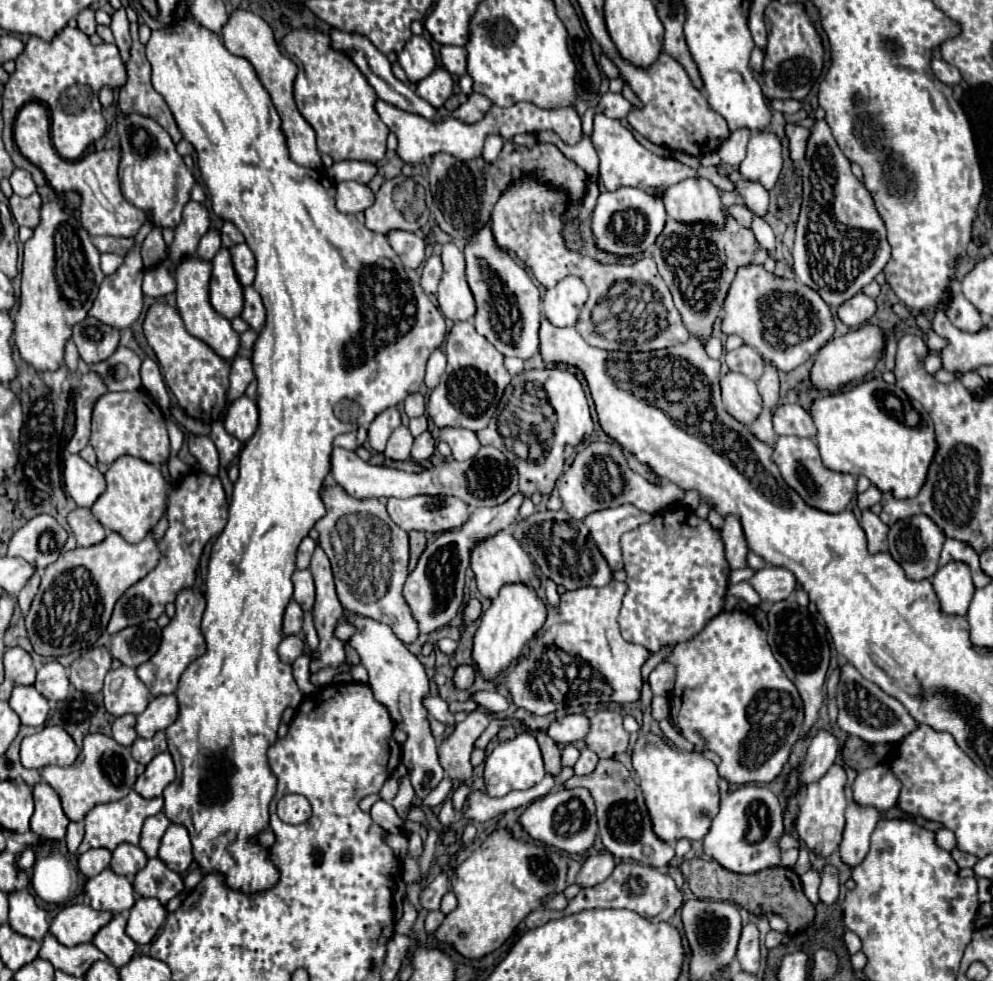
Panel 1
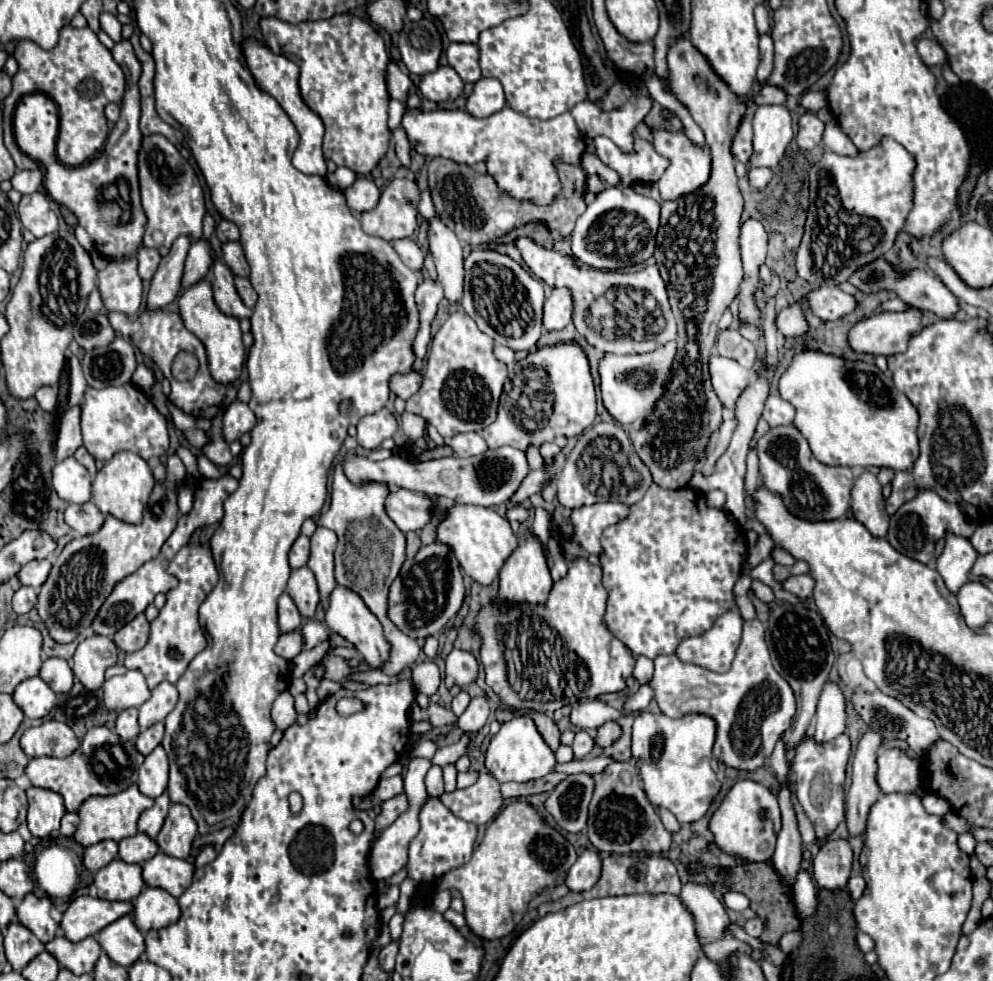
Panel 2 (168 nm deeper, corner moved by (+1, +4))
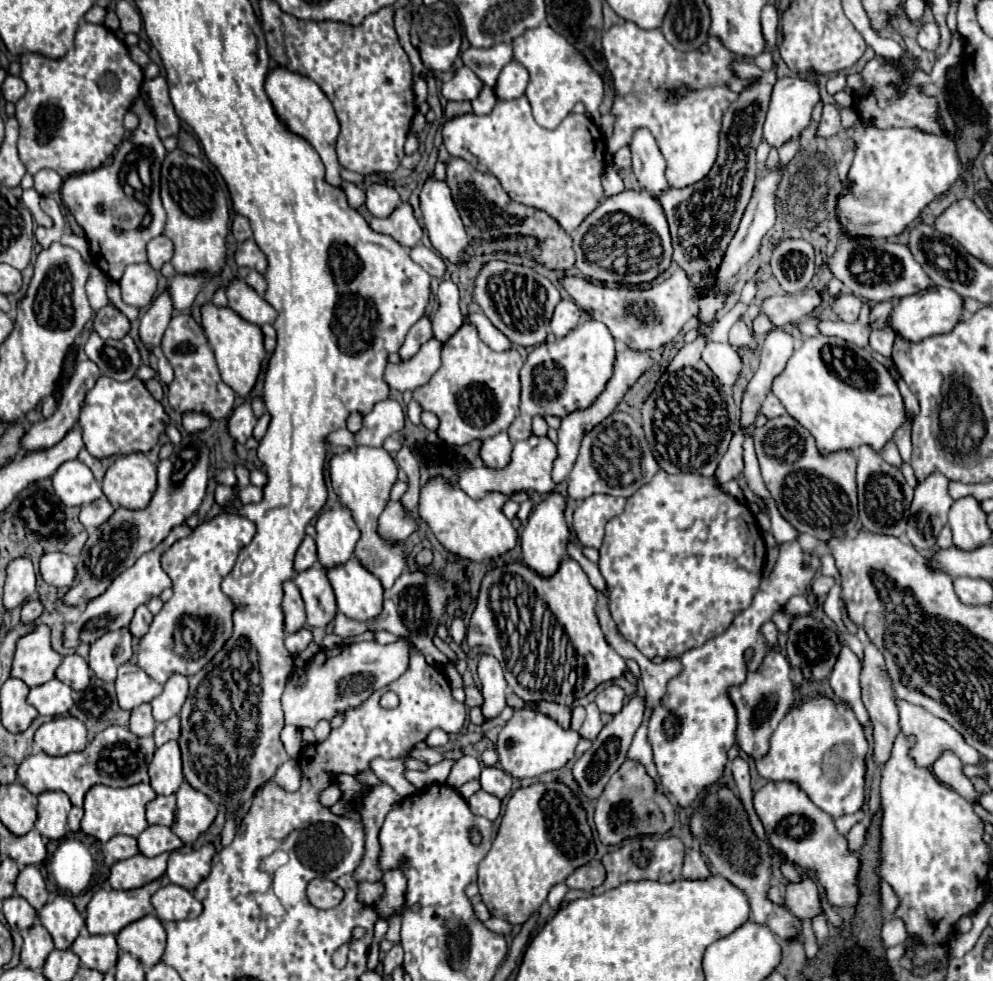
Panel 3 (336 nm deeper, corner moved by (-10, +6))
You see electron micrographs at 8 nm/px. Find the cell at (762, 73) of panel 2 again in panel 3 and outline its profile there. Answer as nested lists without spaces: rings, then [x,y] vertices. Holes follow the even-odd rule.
[[[778,78],[774,84],[772,100],[768,106],[768,116],[764,122],[764,140],[772,148],[780,148],[780,144],[798,138],[810,124],[810,116],[814,106],[820,102],[820,94],[814,82],[802,78]]]

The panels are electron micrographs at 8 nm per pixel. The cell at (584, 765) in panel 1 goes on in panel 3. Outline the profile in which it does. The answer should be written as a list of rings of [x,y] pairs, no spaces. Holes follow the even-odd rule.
[[[588,704],[586,706],[586,720],[580,728],[580,736],[586,738],[586,740],[596,740],[596,736],[600,734],[602,730],[602,722],[600,722],[600,712],[596,708],[596,704]]]

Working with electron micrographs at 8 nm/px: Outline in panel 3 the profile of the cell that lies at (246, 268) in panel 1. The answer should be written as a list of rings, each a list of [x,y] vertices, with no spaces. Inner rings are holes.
[[[246,240],[238,246],[234,260],[238,266],[246,266],[252,268],[256,272],[264,272],[266,270],[266,256],[260,252],[260,248],[256,246],[254,240]]]

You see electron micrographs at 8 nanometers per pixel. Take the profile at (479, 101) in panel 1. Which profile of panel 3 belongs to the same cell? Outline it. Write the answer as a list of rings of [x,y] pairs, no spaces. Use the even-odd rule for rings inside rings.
[[[510,62],[502,68],[498,82],[494,86],[494,92],[500,102],[514,100],[514,98],[524,96],[526,86],[528,86],[528,72],[518,62]]]

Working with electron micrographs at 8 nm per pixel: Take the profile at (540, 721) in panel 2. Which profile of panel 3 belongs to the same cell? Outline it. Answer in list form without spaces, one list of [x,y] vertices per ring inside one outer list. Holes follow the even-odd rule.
[[[540,702],[538,710],[544,712],[546,716],[552,716],[552,720],[556,720],[562,728],[570,728],[570,710],[566,706],[552,704],[552,702]]]

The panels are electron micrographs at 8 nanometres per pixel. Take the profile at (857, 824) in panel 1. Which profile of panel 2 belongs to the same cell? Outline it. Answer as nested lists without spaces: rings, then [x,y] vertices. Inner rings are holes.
[[[867,730],[853,756],[853,784],[847,796],[847,828],[851,836],[861,836],[865,832],[865,818],[869,806],[881,796],[877,786],[877,750],[883,744],[883,736],[875,730]]]

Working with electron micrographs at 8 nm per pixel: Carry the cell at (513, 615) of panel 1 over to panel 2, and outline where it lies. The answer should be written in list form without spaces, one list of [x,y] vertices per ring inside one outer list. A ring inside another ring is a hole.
[[[529,532],[525,542],[521,542],[511,552],[511,556],[505,560],[505,564],[499,572],[499,578],[501,578],[501,584],[499,584],[499,592],[497,592],[497,598],[495,598],[495,602],[499,606],[507,606],[507,604],[513,604],[513,602],[529,602],[529,604],[545,604],[547,602],[553,580],[551,580],[551,574],[549,574],[549,568],[547,568],[543,544],[533,532]]]

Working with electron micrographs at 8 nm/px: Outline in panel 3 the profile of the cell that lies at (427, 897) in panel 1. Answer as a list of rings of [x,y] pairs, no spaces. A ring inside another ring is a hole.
[[[490,918],[484,922],[484,926],[492,932],[498,932],[498,934],[510,934],[510,930],[512,930],[512,926],[502,918]]]

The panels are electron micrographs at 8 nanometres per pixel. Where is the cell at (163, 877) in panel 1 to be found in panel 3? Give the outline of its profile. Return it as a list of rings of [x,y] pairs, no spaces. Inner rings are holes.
[[[206,844],[198,850],[192,850],[190,854],[174,852],[168,858],[166,876],[172,884],[178,884],[178,886],[192,892],[196,888],[196,884],[200,884],[208,876],[212,856],[214,856],[212,844]]]

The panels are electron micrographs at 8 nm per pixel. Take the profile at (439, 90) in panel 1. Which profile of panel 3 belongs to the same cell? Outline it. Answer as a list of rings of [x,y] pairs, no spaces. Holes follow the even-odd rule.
[[[462,66],[442,84],[442,96],[446,100],[474,100],[482,86],[484,84],[478,80],[478,76],[470,68]]]

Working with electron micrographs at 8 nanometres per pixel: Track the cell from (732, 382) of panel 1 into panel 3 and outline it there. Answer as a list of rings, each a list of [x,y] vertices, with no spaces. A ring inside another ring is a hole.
[[[708,342],[708,346],[702,352],[702,360],[710,366],[710,370],[718,376],[718,380],[724,386],[734,386],[744,368],[738,350],[722,342]]]

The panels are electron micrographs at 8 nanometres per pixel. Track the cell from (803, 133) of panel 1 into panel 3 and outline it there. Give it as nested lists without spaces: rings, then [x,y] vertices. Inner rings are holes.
[[[826,104],[824,110],[822,110],[822,118],[818,122],[818,130],[816,130],[816,136],[818,138],[830,138],[834,134],[838,134],[842,130],[842,124],[840,124],[840,114],[838,114],[838,108],[834,104]]]

